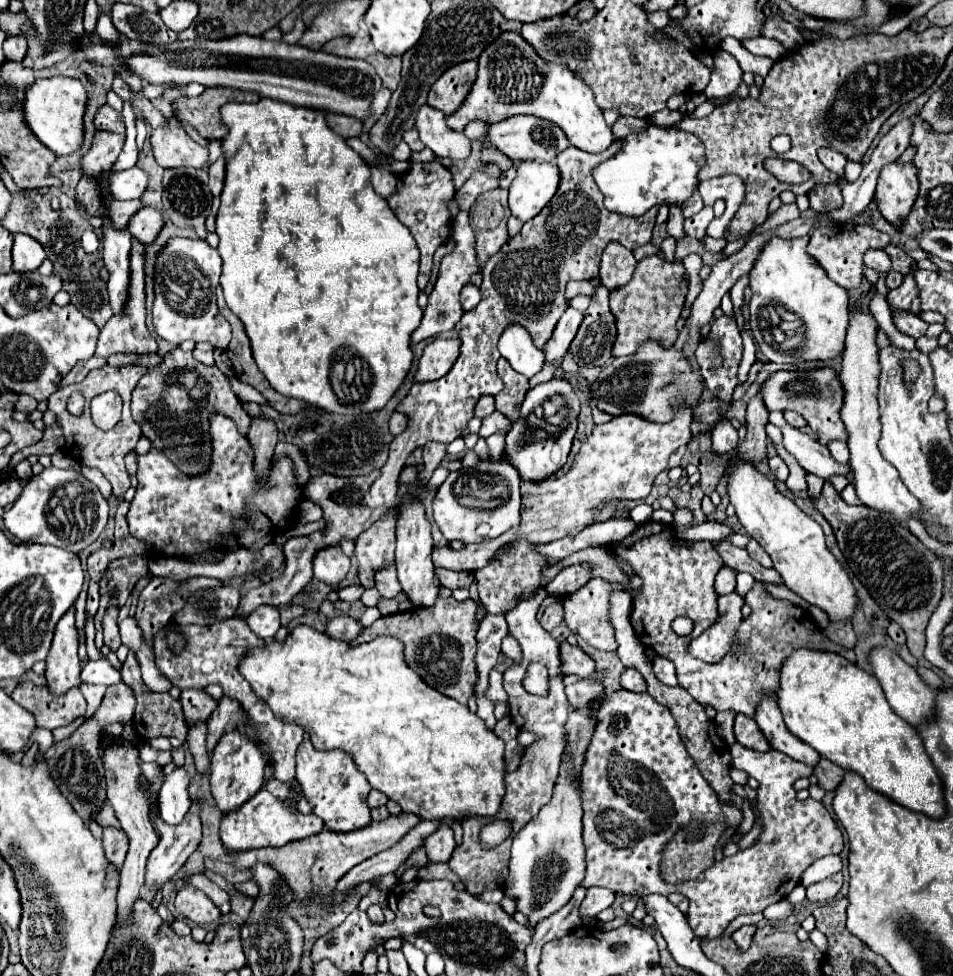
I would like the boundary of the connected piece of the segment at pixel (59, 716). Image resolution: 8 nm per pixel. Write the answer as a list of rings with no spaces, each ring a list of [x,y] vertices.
[[[23,681],[15,687],[11,697],[21,707],[31,711],[37,719],[37,725],[43,729],[69,725],[73,719],[83,715],[83,709],[87,707],[79,687],[69,689],[65,695],[53,695],[47,687],[37,687],[31,681]]]

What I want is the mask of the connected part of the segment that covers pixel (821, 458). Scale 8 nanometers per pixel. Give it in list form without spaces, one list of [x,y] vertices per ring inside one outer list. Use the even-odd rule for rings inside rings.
[[[773,411],[769,415],[769,421],[781,429],[785,449],[797,459],[797,463],[807,473],[813,473],[813,475],[819,475],[823,479],[829,479],[831,475],[845,475],[849,471],[849,465],[839,465],[837,461],[833,461],[833,457],[831,457],[827,447],[821,447],[815,439],[811,439],[803,431],[791,427],[785,421],[783,413]]]

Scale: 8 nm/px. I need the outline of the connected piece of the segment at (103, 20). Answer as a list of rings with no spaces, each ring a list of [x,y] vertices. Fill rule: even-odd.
[[[101,11],[99,19],[97,19],[95,33],[99,33],[99,37],[105,39],[105,41],[117,41],[117,29],[113,27],[113,23],[111,23],[111,19],[105,11]]]

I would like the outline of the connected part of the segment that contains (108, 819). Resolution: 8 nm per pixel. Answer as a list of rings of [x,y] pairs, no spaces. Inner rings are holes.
[[[105,801],[105,807],[101,807],[101,811],[97,811],[97,815],[93,815],[93,819],[99,823],[99,825],[113,825],[113,827],[119,827],[119,821],[117,817],[113,815],[113,807],[109,807],[109,803]]]

